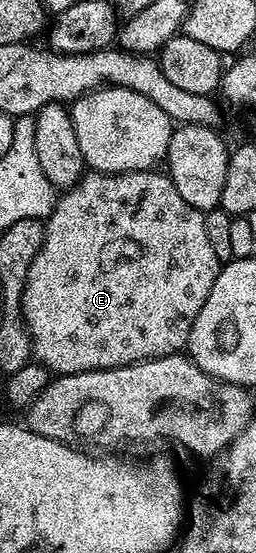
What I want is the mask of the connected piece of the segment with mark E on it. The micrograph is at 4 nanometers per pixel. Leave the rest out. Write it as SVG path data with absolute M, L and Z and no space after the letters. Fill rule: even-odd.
M161 170L148 172L124 172L111 174L110 172L90 171L81 177L72 188L66 188L56 197L52 212L44 221L45 237L39 254L31 262L31 270L27 274L25 289L21 295L21 313L33 343L33 355L36 363L49 369L57 376L79 374L87 370L100 368L118 368L128 364L138 364L144 360L154 360L160 356L172 356L180 353L186 347L188 335L198 317L211 286L215 285L216 276L220 274L223 263L215 256L214 247L207 238L204 226L205 213L201 212L191 202L187 202L175 190L173 179Z

